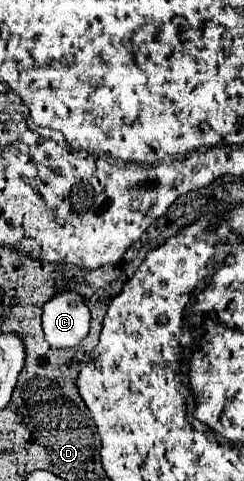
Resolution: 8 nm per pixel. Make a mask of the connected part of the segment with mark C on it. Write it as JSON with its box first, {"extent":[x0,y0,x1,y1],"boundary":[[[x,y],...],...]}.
{"extent":[42,290,90,348],"boundary":[[[62,290],[42,308],[42,328],[46,342],[54,348],[78,346],[90,328],[90,310],[74,290]]]}

